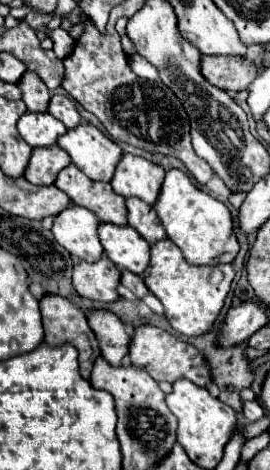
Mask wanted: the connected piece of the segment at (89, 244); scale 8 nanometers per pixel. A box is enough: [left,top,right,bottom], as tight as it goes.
[53,206,103,262]

